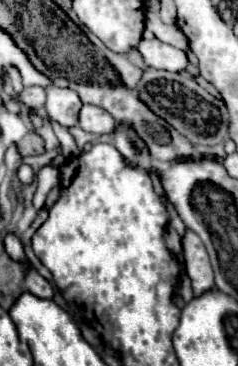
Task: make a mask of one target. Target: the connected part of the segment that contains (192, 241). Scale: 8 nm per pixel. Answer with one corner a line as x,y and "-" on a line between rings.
187,231
183,237
183,253
185,253
185,271
191,279
193,295
201,297
203,293
209,293
215,287
209,255
205,251
203,241
193,231

